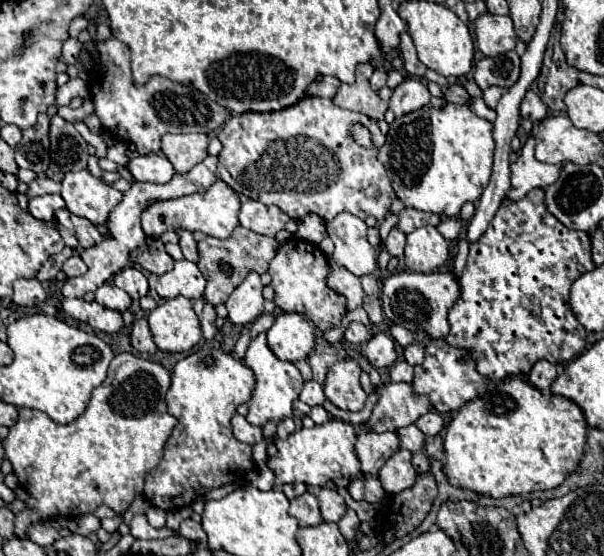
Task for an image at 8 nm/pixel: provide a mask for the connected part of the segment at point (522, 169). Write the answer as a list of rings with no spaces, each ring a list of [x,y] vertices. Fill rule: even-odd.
[[[530,136],[512,168],[512,190],[508,194],[510,200],[522,200],[534,188],[546,188],[554,184],[562,172],[560,164],[538,162],[534,156],[536,138]]]

